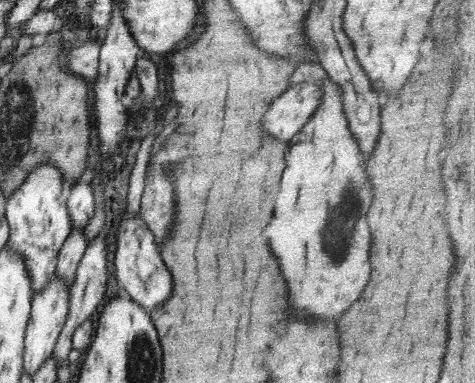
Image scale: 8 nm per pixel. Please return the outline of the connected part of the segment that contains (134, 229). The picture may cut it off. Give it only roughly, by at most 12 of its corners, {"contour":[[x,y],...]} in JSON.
{"contour":[[139,213],[120,220],[114,268],[151,315],[173,281]]}

